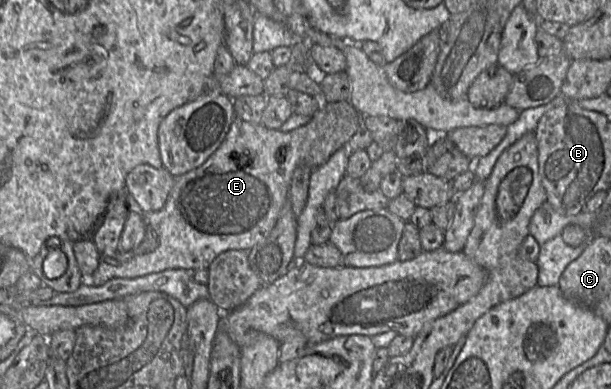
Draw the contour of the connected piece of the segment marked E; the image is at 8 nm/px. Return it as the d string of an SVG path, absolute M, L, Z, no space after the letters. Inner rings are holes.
M349 101L323 103L310 121L289 132L269 129L235 117L219 148L199 167L174 177L174 185L164 207L144 213L145 236L135 248L113 255L101 255L97 269L83 282L101 286L113 278L137 278L169 269L196 271L207 269L212 261L228 250L249 251L272 231L288 200L294 170L300 165L311 169L323 165L363 126L363 116Z

